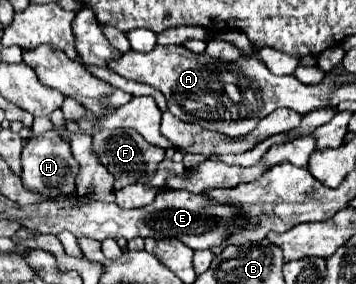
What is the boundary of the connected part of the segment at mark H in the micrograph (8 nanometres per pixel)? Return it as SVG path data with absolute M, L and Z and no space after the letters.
M55 129L47 131L39 137L31 137L27 141L27 145L23 147L23 173L21 173L21 179L23 179L23 185L31 191L39 191L43 195L73 193L77 173L79 173L79 163L71 155L71 147L65 139L61 139L57 135Z

